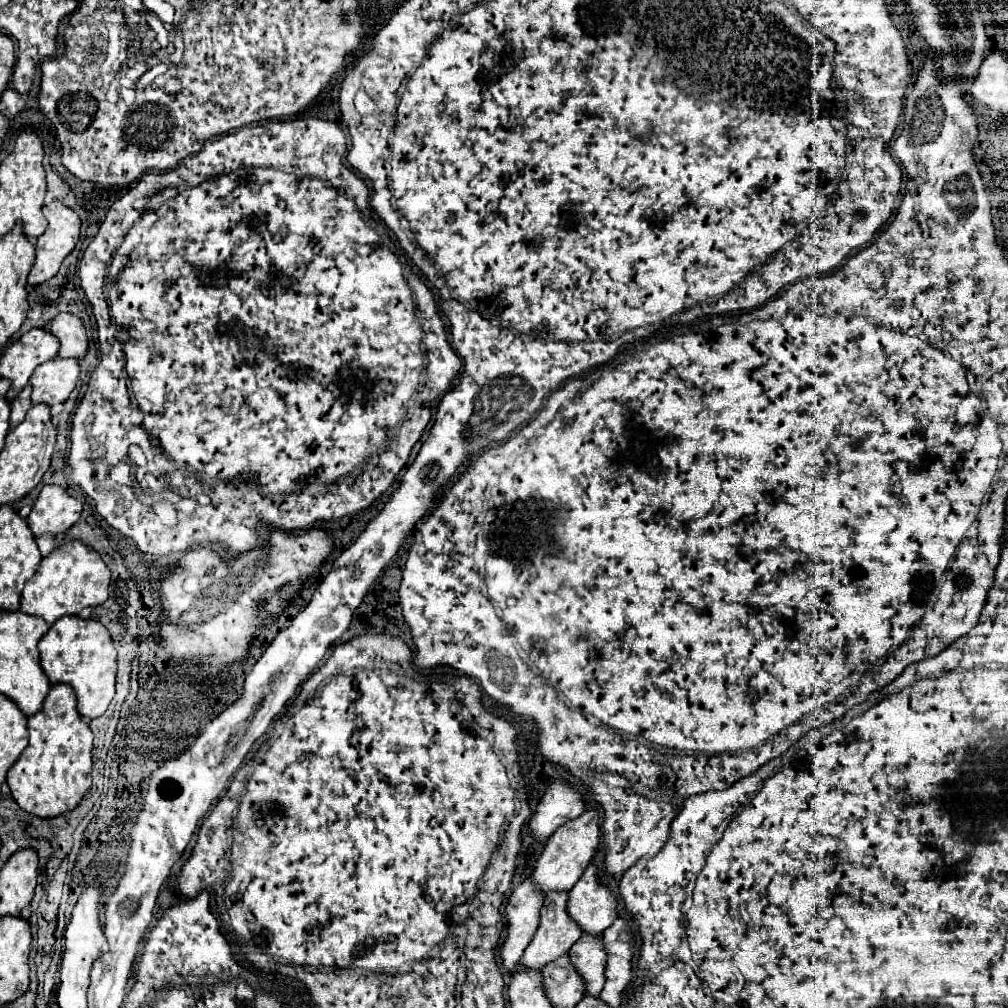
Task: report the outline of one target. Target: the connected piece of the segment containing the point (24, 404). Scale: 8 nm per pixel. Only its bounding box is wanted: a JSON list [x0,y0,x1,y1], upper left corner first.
[11,386,33,426]

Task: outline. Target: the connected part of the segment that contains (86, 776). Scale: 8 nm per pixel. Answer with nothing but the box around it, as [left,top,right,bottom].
[7,684,93,818]

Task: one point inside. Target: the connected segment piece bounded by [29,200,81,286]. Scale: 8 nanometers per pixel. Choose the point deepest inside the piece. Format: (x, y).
(64, 229)

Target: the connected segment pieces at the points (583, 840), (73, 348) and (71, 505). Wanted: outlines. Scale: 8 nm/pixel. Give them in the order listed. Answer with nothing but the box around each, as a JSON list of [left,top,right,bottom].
[[531,808,601,892],[51,312,87,358],[29,486,81,536]]

